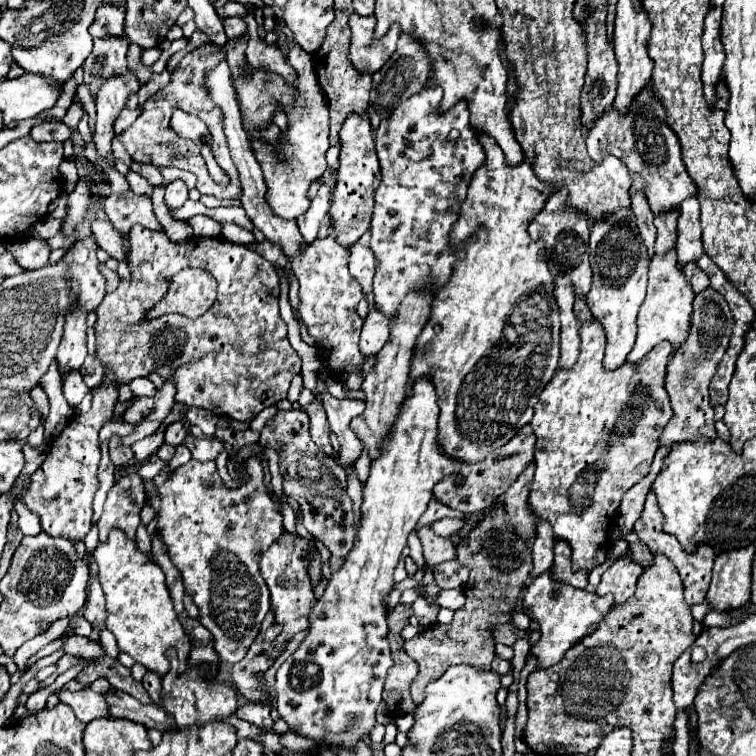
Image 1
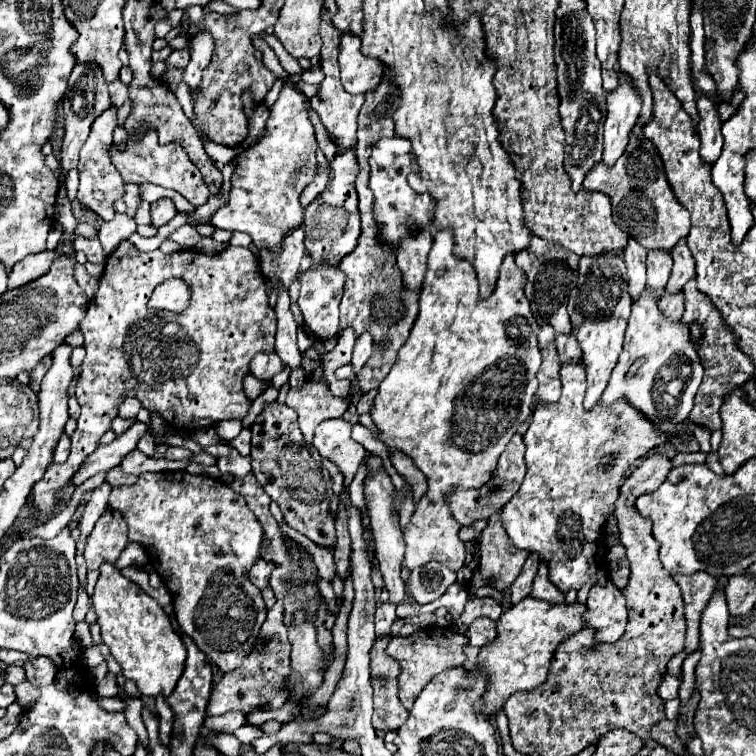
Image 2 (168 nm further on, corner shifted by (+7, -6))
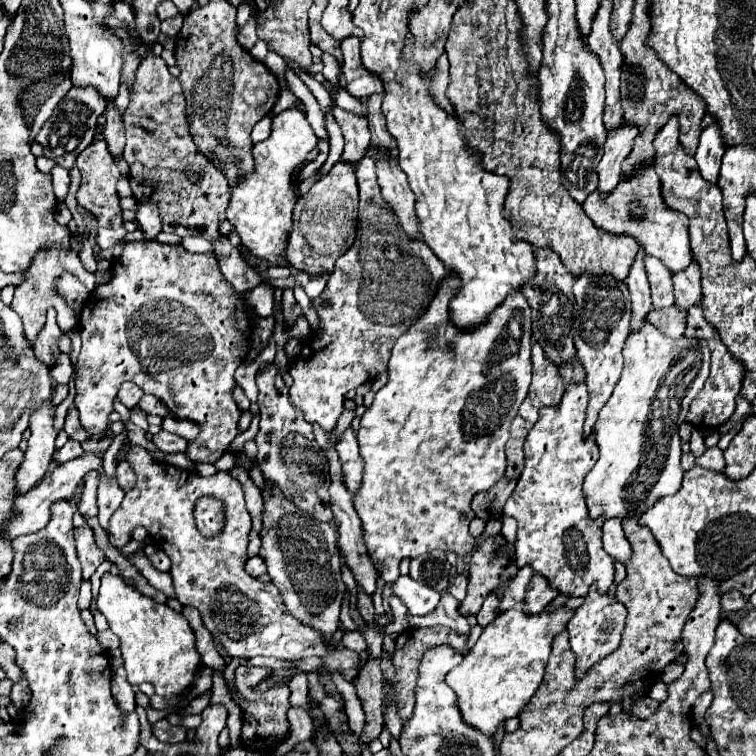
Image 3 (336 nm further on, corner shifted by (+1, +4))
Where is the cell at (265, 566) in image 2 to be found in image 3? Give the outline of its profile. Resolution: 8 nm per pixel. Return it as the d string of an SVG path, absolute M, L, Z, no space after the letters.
M254 556L254 558L250 558L248 562L246 562L246 566L244 566L244 570L250 574L250 576L260 576L260 574L264 574L266 572L266 566L264 566L264 560L262 558L258 558L258 556Z

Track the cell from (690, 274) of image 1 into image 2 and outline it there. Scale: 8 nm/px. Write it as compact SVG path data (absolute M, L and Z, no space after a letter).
M664 294L658 306L670 320L680 320L684 314L684 294Z

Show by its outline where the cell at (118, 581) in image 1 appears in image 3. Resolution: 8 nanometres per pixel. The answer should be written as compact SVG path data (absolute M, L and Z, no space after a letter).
M102 576L102 586L96 602L98 610L106 616L110 630L120 638L120 650L124 658L126 678L132 686L150 682L156 694L166 700L182 694L192 686L194 676L202 664L200 654L196 652L194 632L188 626L186 618L174 612L166 604L158 604L152 598L140 594L136 588L124 584L120 576Z

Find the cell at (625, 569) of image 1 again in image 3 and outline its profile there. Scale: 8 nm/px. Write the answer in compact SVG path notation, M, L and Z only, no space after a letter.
M592 586L592 590L584 598L584 604L576 610L576 614L568 620L566 626L570 634L570 648L576 654L574 664L576 678L582 678L598 660L616 650L616 646L620 644L620 634L624 630L624 620L626 620L626 606L616 598L598 594L598 590Z

